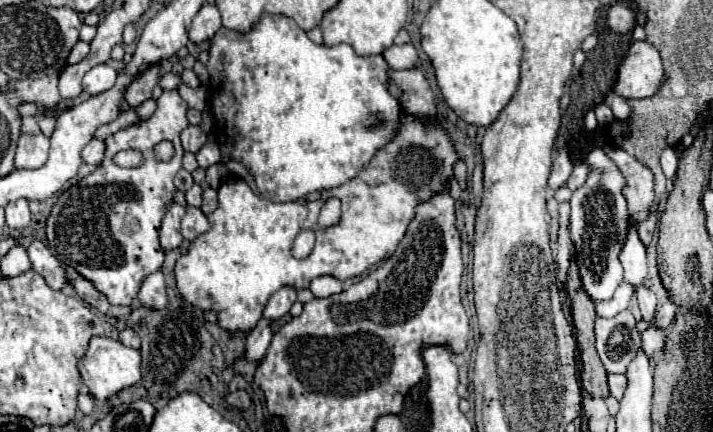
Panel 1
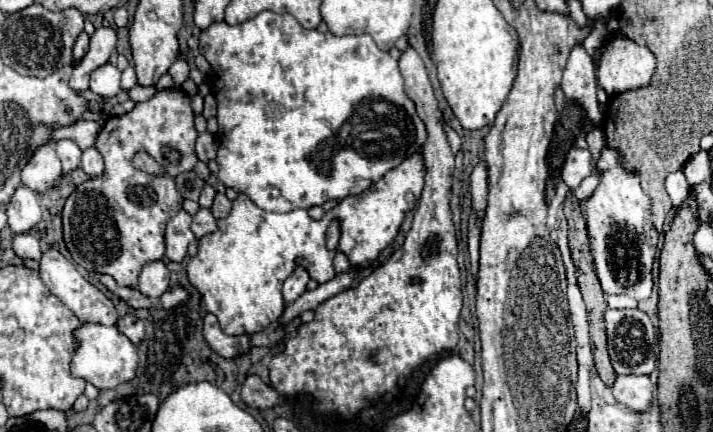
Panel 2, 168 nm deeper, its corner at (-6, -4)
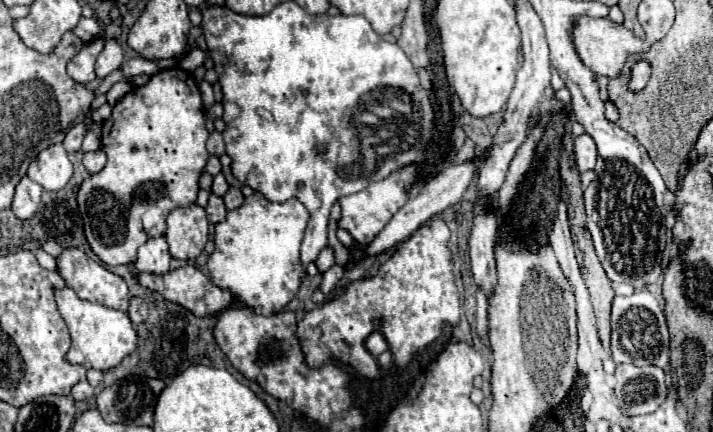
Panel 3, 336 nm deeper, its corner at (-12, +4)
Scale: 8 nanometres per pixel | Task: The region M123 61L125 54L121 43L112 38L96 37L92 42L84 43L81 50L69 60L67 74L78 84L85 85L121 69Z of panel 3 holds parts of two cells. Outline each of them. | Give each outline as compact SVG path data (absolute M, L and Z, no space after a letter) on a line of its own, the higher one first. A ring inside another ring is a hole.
M96 37L92 42L84 43L81 50L73 56L67 65L67 74L78 84L87 84L97 78L95 73L96 59L102 48L104 48L105 38Z
M106 38L104 48L96 59L95 73L97 78L104 79L111 72L121 69L123 61L125 61L125 54L123 54L121 43L112 38Z

